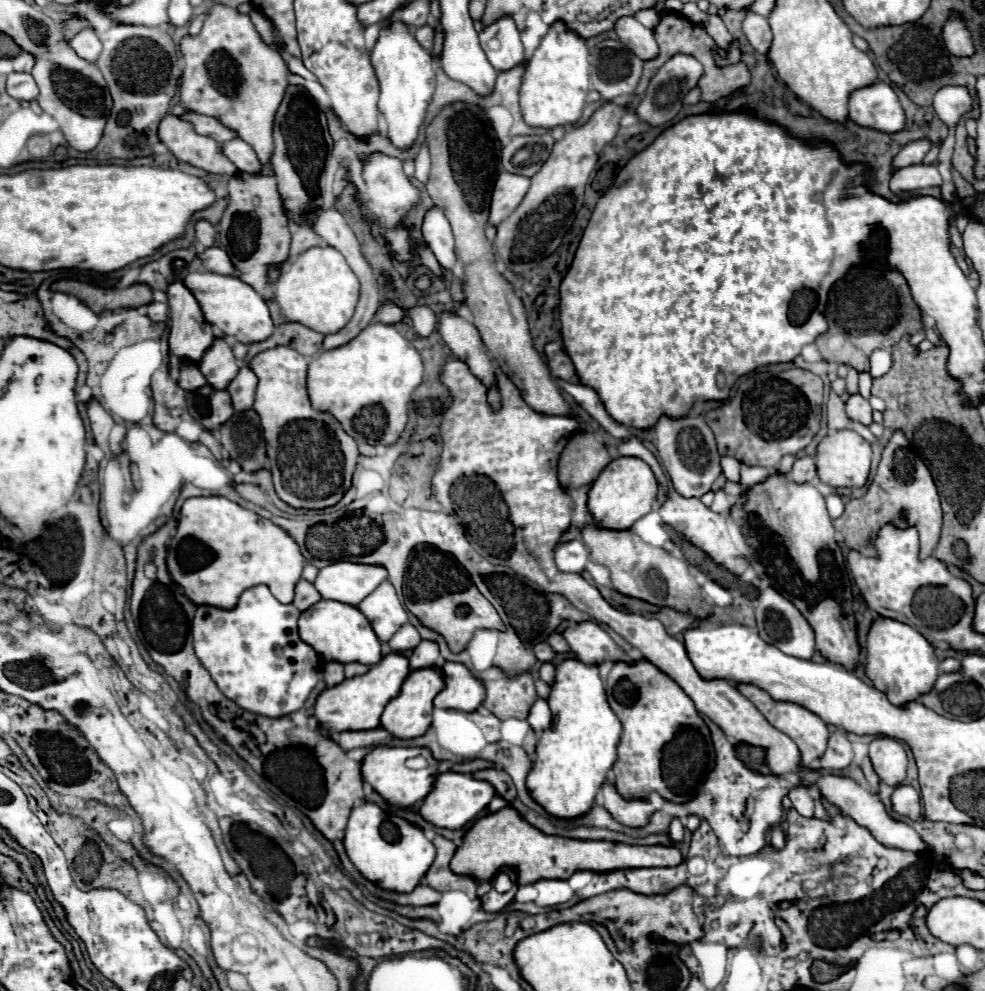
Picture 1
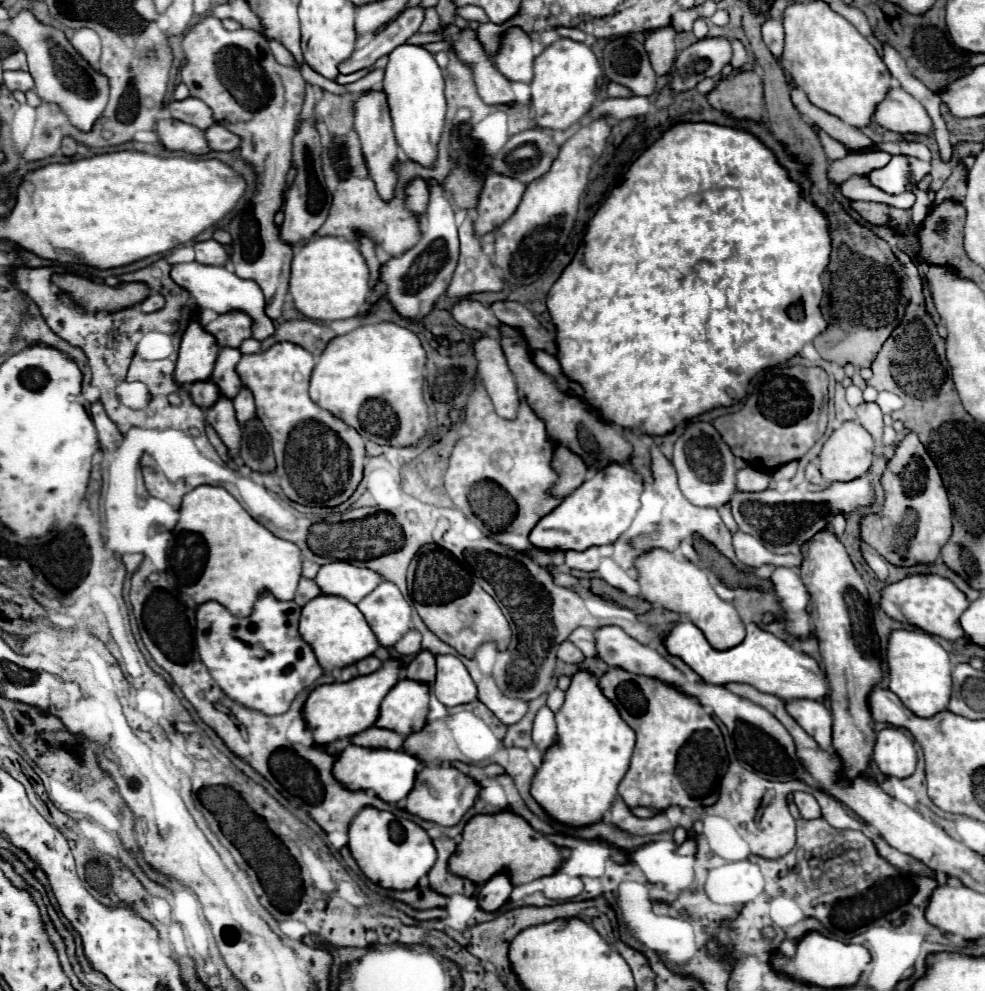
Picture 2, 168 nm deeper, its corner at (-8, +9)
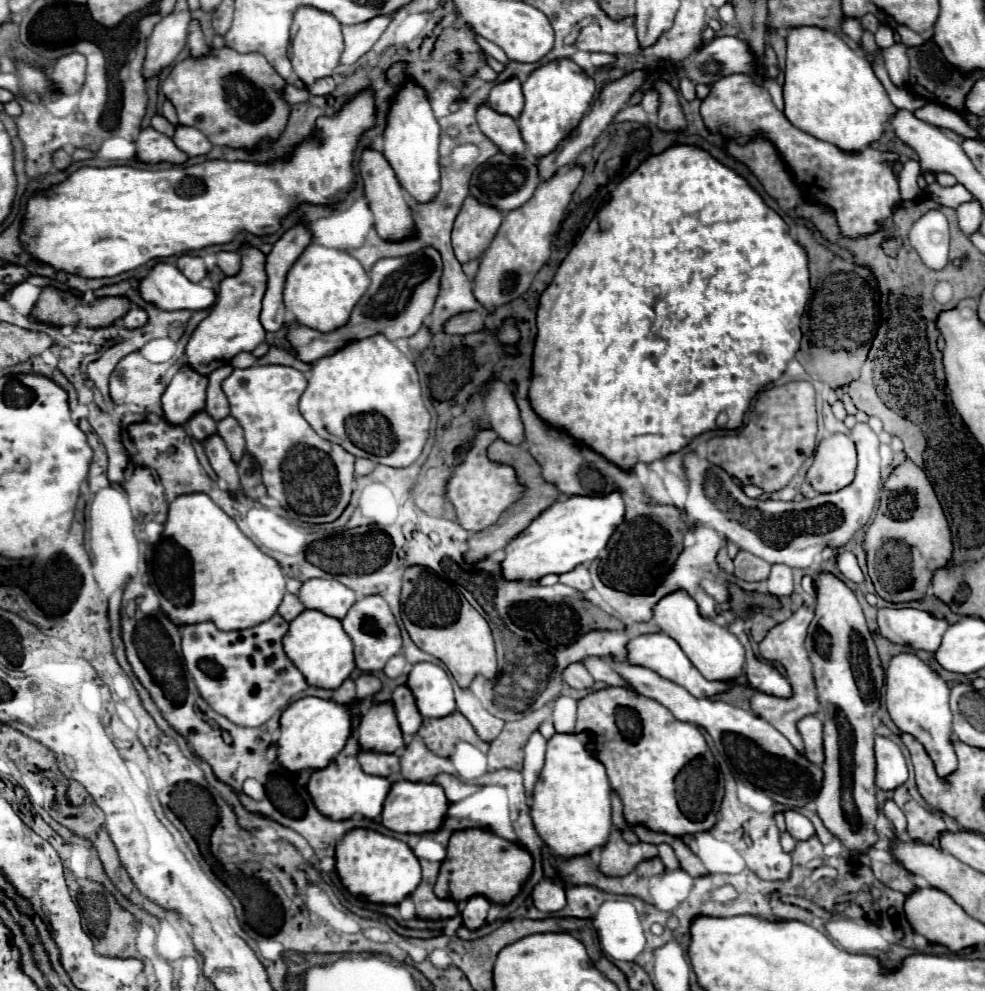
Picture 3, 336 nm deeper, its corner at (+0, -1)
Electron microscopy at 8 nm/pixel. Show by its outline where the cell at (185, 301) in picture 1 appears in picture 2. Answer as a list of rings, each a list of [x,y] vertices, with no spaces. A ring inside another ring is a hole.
[[[194,318],[182,336],[180,354],[174,370],[174,380],[184,386],[192,382],[202,382],[212,376],[212,368],[218,356],[218,344],[212,334],[208,334],[200,322]]]

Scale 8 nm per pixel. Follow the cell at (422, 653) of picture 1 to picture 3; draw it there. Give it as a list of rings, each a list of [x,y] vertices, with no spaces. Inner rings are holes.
[[[400,684],[394,694],[392,694],[392,702],[396,708],[396,716],[400,722],[400,728],[406,736],[416,734],[420,724],[422,724],[422,716],[416,708],[416,698],[412,694],[412,690],[406,684]]]

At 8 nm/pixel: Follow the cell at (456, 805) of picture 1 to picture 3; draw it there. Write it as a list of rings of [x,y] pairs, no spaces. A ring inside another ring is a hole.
[[[396,780],[392,790],[384,802],[382,810],[382,824],[394,832],[404,834],[428,834],[442,828],[444,818],[448,814],[450,802],[442,790],[442,786],[432,782],[410,782],[410,780]]]

